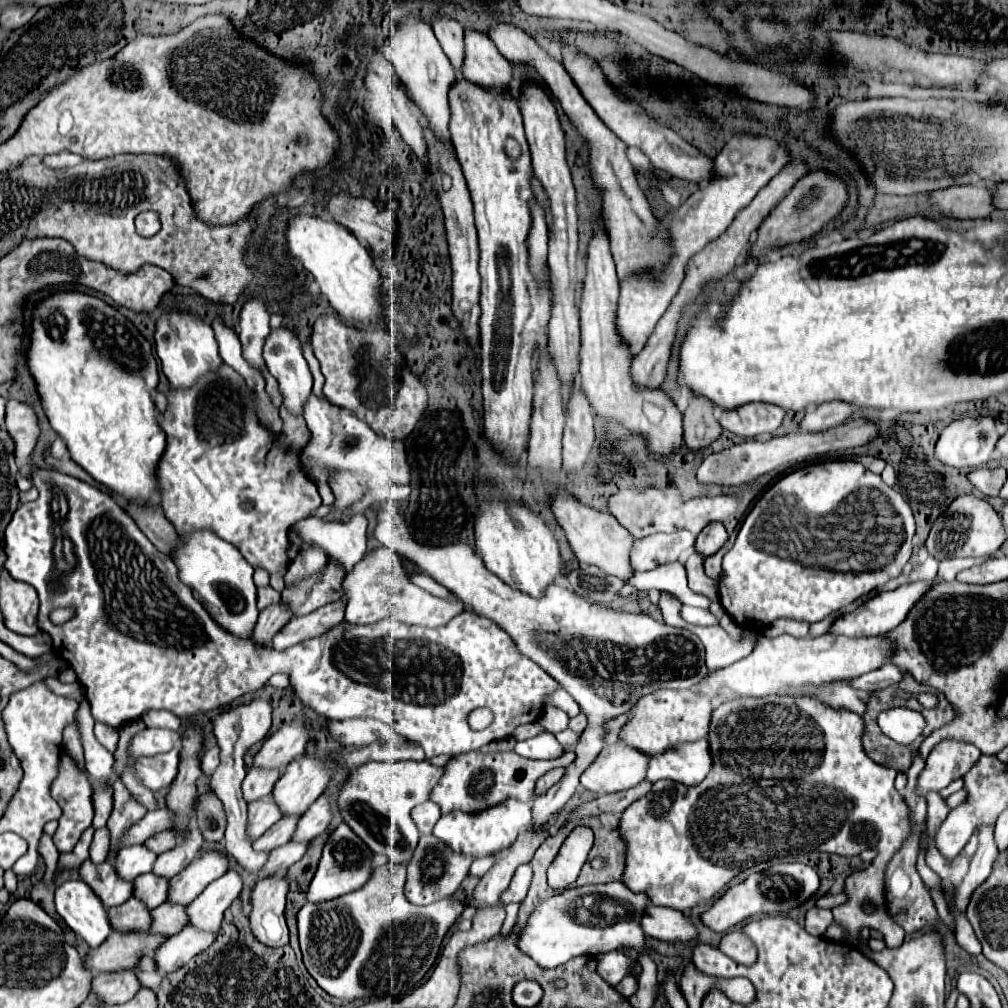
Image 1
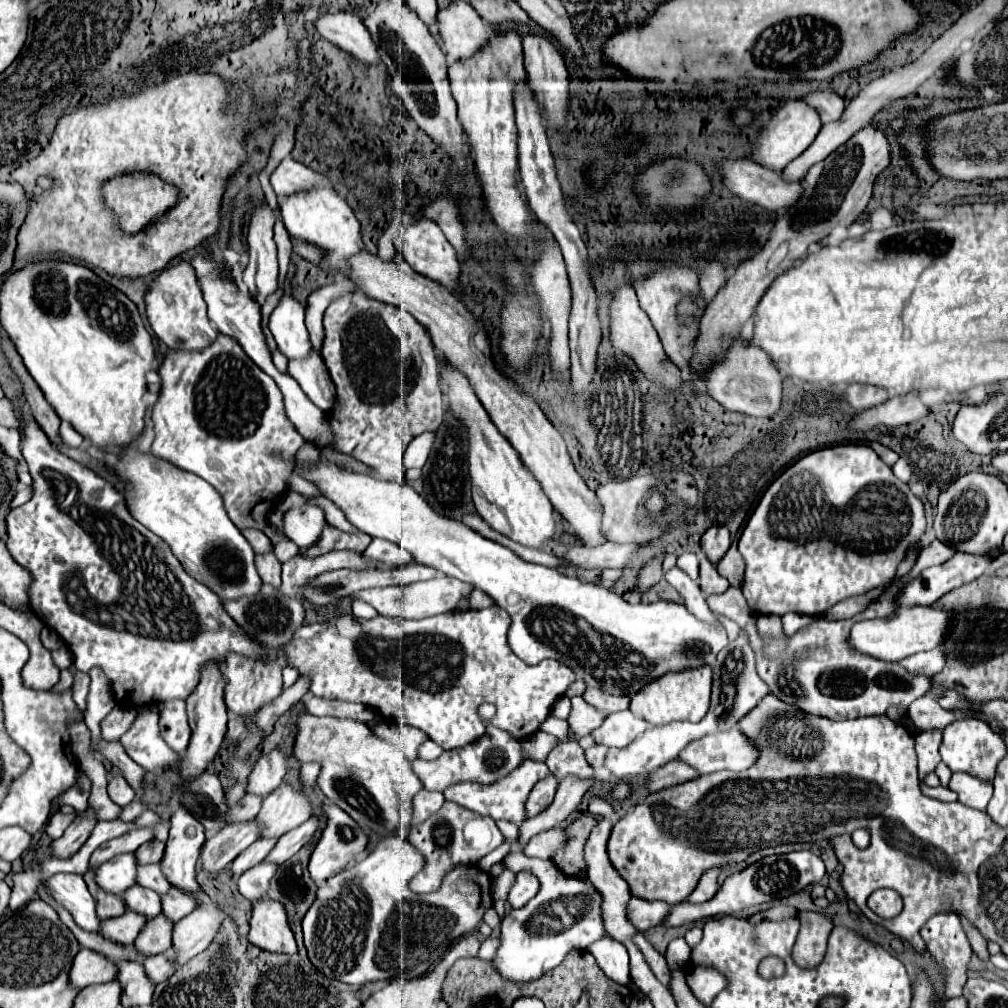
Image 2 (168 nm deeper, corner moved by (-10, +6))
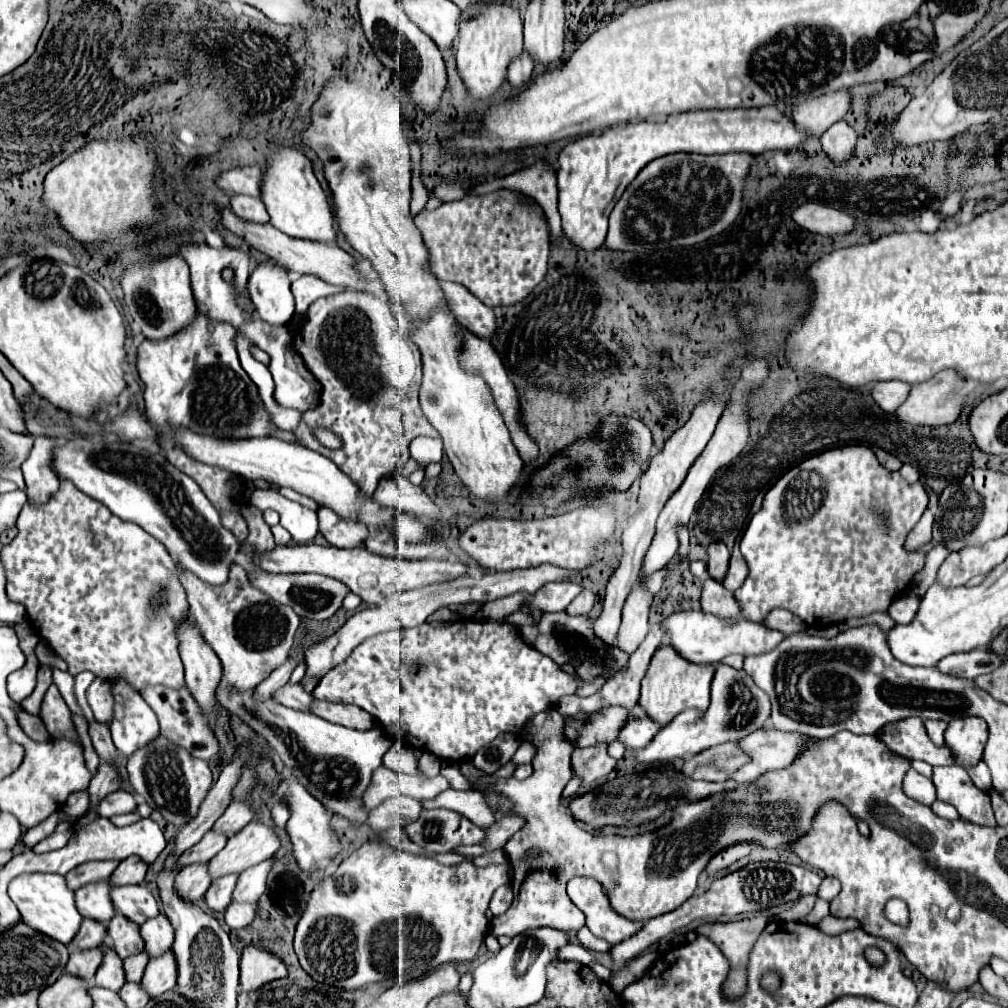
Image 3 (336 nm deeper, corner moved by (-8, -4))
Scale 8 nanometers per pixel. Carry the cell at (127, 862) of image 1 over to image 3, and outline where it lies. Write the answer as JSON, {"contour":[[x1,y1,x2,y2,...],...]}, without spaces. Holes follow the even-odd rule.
{"contour":[[98,882,94,886,84,886,76,892,76,910,82,918,94,918,96,922,110,922,114,916,114,908,110,902,110,886,106,882]]}

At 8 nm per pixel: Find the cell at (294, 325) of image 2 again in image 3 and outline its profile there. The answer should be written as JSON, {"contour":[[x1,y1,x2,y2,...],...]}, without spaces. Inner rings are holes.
{"contour":[[274,260,258,262,246,288,262,320,274,326,284,326,290,322,294,314,294,298,290,292,288,270,282,264]]}

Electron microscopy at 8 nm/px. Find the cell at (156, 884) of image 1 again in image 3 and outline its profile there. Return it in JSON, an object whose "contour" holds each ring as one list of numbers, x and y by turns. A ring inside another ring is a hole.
{"contour":[[118,914,108,922,106,932,112,940,116,954,122,960,128,956,140,954,144,950,144,942,142,942,142,936,138,936,138,930,140,930,138,926,134,926,132,922,126,922,126,918,122,918]]}

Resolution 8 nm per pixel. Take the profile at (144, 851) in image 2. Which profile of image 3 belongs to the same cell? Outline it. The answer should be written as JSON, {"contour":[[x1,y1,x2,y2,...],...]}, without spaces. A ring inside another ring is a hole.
{"contour":[[130,856,118,864,118,868,110,876,110,886,128,886,128,884,142,884,148,866,140,862,138,856]]}

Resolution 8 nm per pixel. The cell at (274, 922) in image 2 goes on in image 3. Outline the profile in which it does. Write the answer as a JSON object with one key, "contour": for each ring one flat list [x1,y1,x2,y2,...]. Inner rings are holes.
{"contour":[[248,946,242,952,240,958,240,988,242,992,250,994,264,984,270,984,272,980,286,978,288,970,282,960,278,960,274,954,264,952,262,948]]}

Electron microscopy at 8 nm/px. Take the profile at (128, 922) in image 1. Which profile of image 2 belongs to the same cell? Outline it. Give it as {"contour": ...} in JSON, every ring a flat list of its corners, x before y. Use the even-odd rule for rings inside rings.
{"contour":[[124,912,122,916,102,920,100,932,108,936,110,940,116,940,118,944,134,944,138,932,144,928,146,916,138,912]]}

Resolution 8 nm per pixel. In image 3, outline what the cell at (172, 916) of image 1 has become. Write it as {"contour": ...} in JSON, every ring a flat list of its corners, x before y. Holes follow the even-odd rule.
{"contour":[[146,952,136,954,134,958,126,958,124,960,124,974,126,974,126,982,140,982,144,968,146,968]]}

